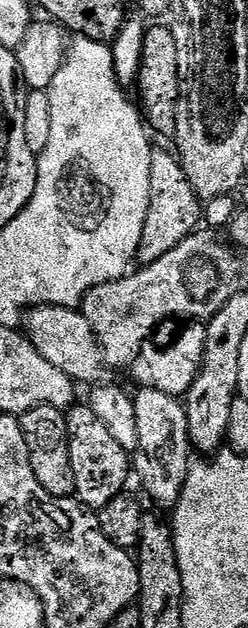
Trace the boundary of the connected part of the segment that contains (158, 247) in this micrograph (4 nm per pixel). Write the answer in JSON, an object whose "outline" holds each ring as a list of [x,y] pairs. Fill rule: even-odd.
{"outline":[[[156,149],[152,152],[150,205],[142,225],[142,241],[138,252],[139,262],[144,265],[158,261],[158,257],[166,257],[170,249],[182,245],[182,241],[192,236],[199,228],[196,226],[202,223],[202,200],[190,185],[179,158],[171,150],[168,151]]]}

